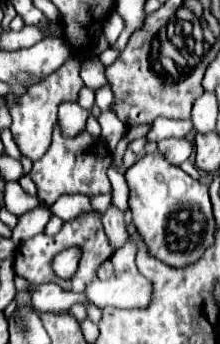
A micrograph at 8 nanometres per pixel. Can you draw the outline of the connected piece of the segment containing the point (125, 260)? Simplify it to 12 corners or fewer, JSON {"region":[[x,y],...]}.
{"region":[[131,236],[111,257],[111,279],[85,295],[103,307],[145,307],[153,287],[135,265]]}

